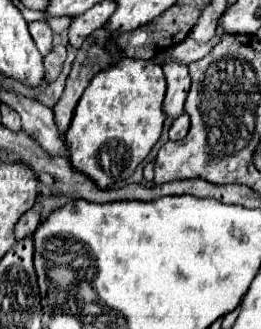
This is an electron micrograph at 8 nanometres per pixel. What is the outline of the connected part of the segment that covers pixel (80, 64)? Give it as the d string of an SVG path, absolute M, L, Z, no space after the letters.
M98 28L84 40L82 48L78 50L78 56L68 74L62 98L54 106L54 116L56 116L56 124L60 128L60 134L64 134L68 130L72 112L74 112L84 88L92 80L92 76L98 74L100 70L108 68L108 64L110 64L110 58L104 52L106 40L108 40L108 30Z

